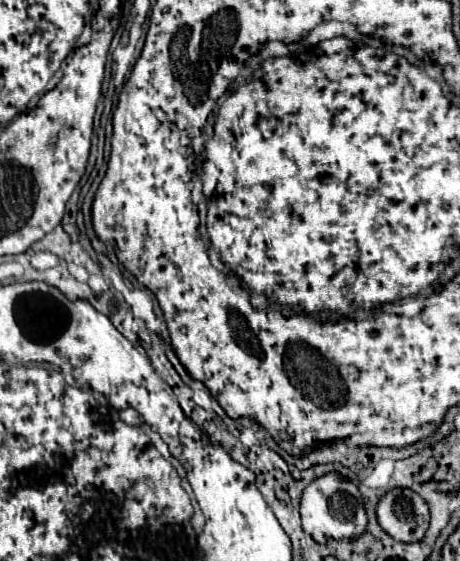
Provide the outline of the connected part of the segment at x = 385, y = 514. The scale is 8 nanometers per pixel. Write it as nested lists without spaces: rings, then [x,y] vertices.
[[[412,489],[388,491],[376,509],[380,527],[396,541],[420,541],[428,529],[430,513],[426,501]]]

